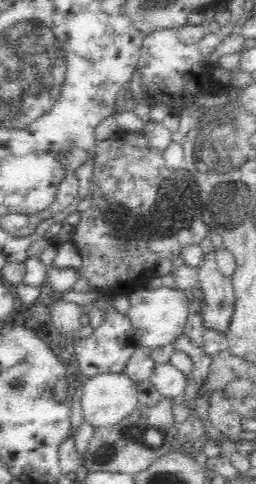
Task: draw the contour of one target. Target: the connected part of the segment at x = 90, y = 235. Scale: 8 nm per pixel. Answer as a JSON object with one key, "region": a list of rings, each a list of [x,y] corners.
{"region":[[[118,131],[113,134],[107,140],[97,140],[95,154],[89,154],[83,152],[82,149],[75,148],[69,152],[69,164],[85,164],[85,162],[91,161],[93,163],[93,180],[92,186],[90,187],[91,198],[93,198],[93,206],[86,212],[81,213],[81,220],[74,226],[72,240],[70,244],[75,246],[82,256],[82,262],[77,266],[78,275],[82,278],[87,278],[89,282],[89,291],[96,292],[103,296],[112,296],[113,298],[117,295],[129,295],[131,292],[135,292],[137,288],[149,284],[150,272],[156,265],[157,260],[162,256],[169,256],[171,258],[177,257],[181,250],[187,245],[199,244],[205,236],[210,234],[208,225],[204,222],[203,217],[203,202],[201,202],[202,191],[200,190],[200,184],[196,177],[189,171],[183,168],[170,168],[164,164],[163,152],[161,149],[153,149],[147,145],[145,137],[141,132],[127,132]]]}

